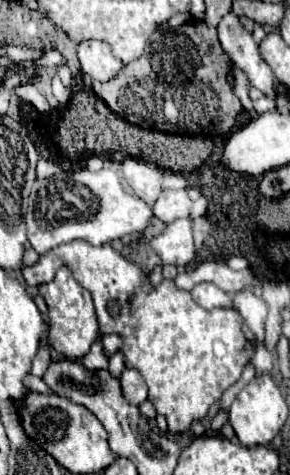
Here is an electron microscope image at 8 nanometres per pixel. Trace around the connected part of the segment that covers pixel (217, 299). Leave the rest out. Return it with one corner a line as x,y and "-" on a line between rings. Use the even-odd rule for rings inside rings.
202,282
202,284
194,286
192,288
192,298
198,306
202,306
206,310
232,308
232,298
212,282

